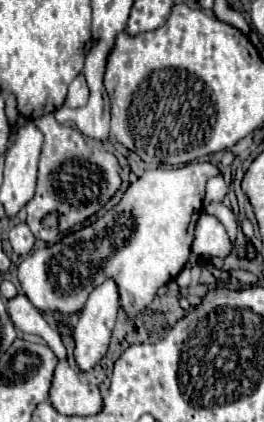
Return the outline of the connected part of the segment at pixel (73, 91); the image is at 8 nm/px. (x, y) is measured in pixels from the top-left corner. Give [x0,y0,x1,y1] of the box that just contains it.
[66,72,88,108]

